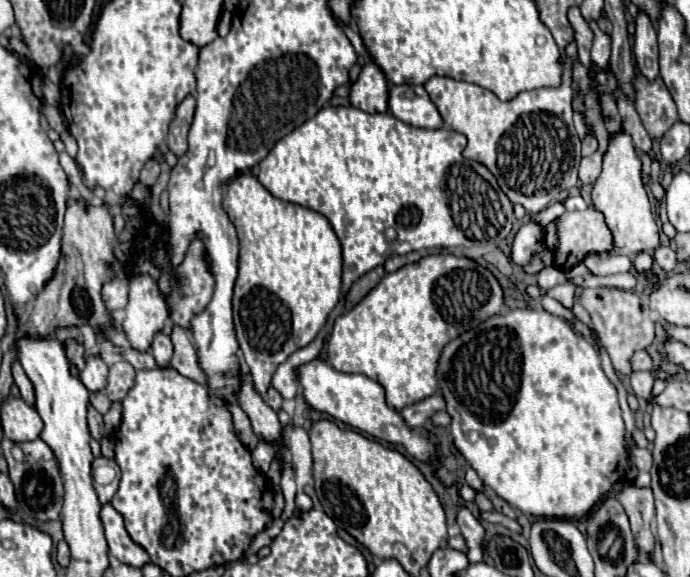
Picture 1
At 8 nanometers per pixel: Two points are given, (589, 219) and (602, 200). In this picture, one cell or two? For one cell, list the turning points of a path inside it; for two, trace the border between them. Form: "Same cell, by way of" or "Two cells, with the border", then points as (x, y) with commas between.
Two cells, with the border (590, 204), (598, 212), (601, 212), (613, 238), (611, 250), (593, 254)

